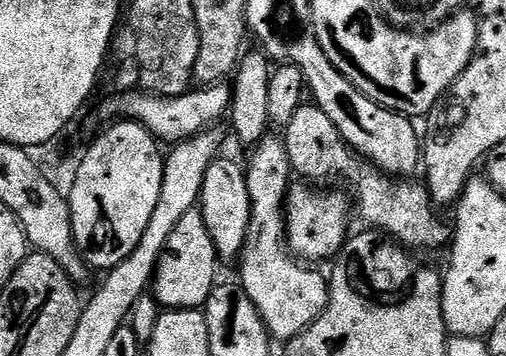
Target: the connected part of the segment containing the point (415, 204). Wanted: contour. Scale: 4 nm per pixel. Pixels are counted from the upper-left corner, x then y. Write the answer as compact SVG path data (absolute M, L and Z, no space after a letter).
M301 104L298 112L294 112L290 124L283 127L282 137L293 171L312 184L328 184L331 178L341 178L354 195L355 209L356 206L360 209L369 227L391 236L413 252L440 250L444 245L444 249L449 245L449 223L447 226L436 215L438 210L428 195L427 185L419 181L412 182L416 180L397 180L361 158L341 139L338 128L330 124L330 116L326 116L326 112L322 112L316 105Z

